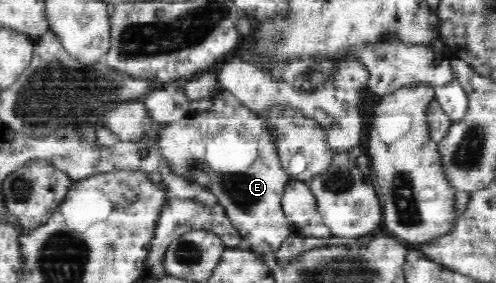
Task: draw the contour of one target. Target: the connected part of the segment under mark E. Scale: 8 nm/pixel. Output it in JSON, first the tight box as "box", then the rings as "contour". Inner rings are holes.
{"box":[102,86,292,256],"contour":[[[220,86],[209,96],[212,101],[210,110],[189,112],[182,120],[167,124],[162,127],[158,121],[150,117],[146,111],[145,102],[124,101],[118,105],[104,106],[102,108],[102,120],[104,128],[108,128],[120,141],[138,143],[145,142],[145,147],[156,152],[161,158],[167,160],[171,172],[191,183],[200,184],[216,195],[218,205],[225,210],[230,222],[239,230],[239,234],[249,246],[250,250],[260,256],[269,256],[278,251],[278,248],[292,234],[288,219],[284,214],[281,198],[290,176],[281,167],[277,146],[274,144],[269,124],[258,119],[252,111],[236,99],[236,97]]]}

